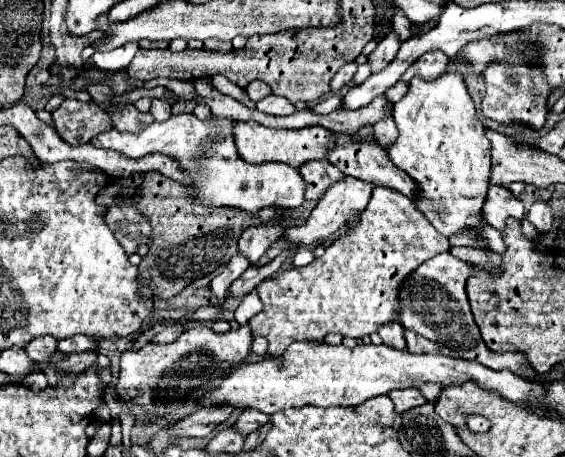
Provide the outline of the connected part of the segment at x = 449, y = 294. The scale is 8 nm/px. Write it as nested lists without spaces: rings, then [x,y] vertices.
[[[441,253],[441,255],[435,255],[433,259],[425,261],[417,271],[413,271],[407,277],[407,283],[403,283],[403,289],[399,295],[399,303],[401,303],[399,323],[405,329],[415,331],[417,335],[421,335],[429,341],[437,341],[437,343],[453,349],[457,353],[457,357],[461,357],[461,359],[477,361],[495,371],[511,369],[513,373],[519,373],[521,377],[533,379],[535,373],[531,373],[531,365],[527,365],[527,357],[523,357],[523,353],[499,355],[499,353],[491,353],[491,349],[487,349],[487,345],[483,345],[479,327],[473,321],[467,293],[465,293],[465,283],[471,277],[471,273],[473,273],[473,267],[463,263],[461,259],[453,257],[451,253]]]

